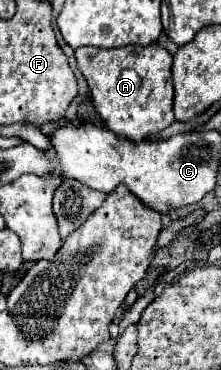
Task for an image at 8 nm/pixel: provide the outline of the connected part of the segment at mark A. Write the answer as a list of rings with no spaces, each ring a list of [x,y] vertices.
[[[158,43],[148,47],[132,45],[118,49],[78,47],[76,63],[90,87],[98,115],[118,137],[142,143],[174,123],[174,85],[170,73],[172,55]]]

